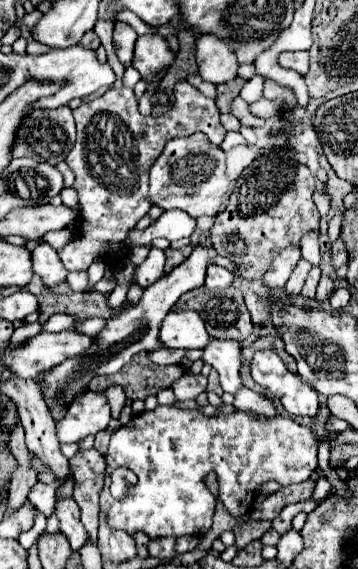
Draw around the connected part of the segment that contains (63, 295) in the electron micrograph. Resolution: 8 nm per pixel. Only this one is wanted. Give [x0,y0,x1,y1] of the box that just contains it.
[28,276,128,324]

